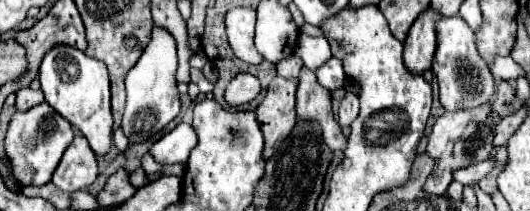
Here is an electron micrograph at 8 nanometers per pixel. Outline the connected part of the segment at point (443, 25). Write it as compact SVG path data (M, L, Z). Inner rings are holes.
M443 17L437 23L437 51L433 57L433 71L439 81L441 105L447 111L481 105L481 103L489 101L495 93L489 67L477 51L475 37L473 37L469 25L461 17Z

